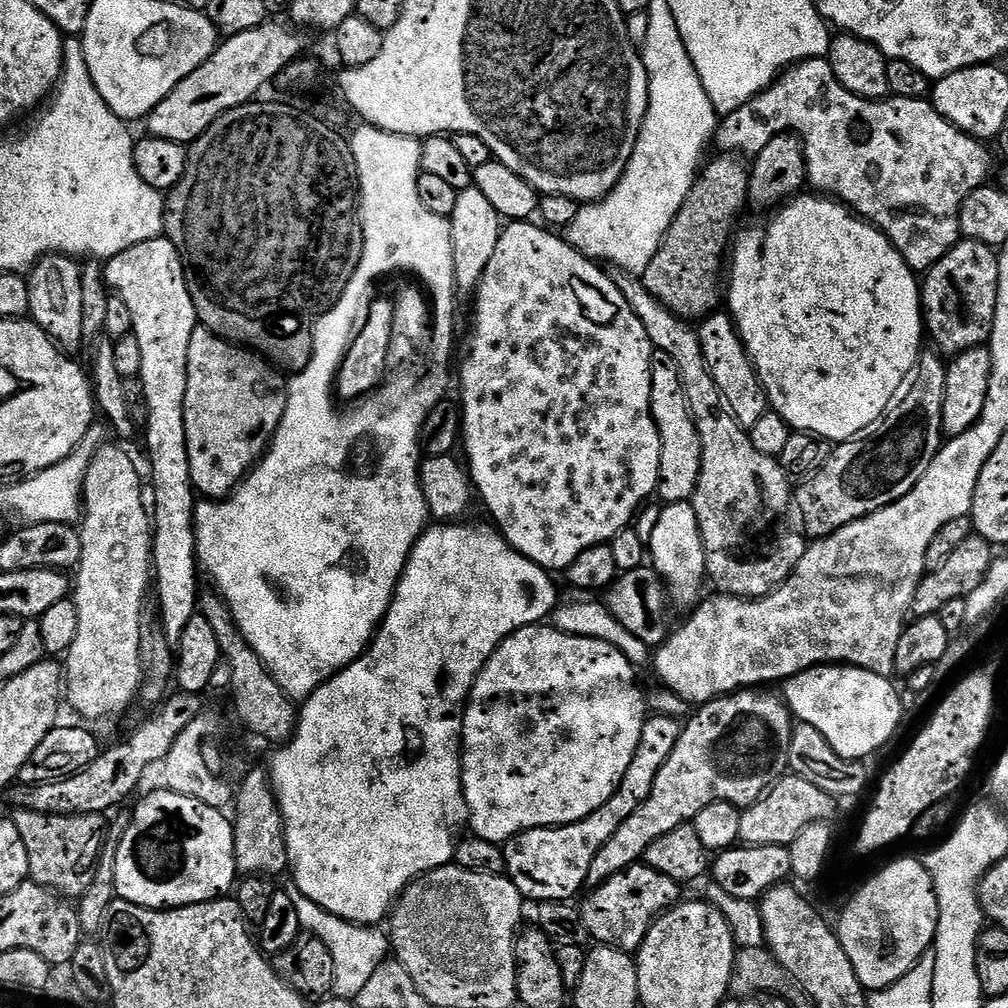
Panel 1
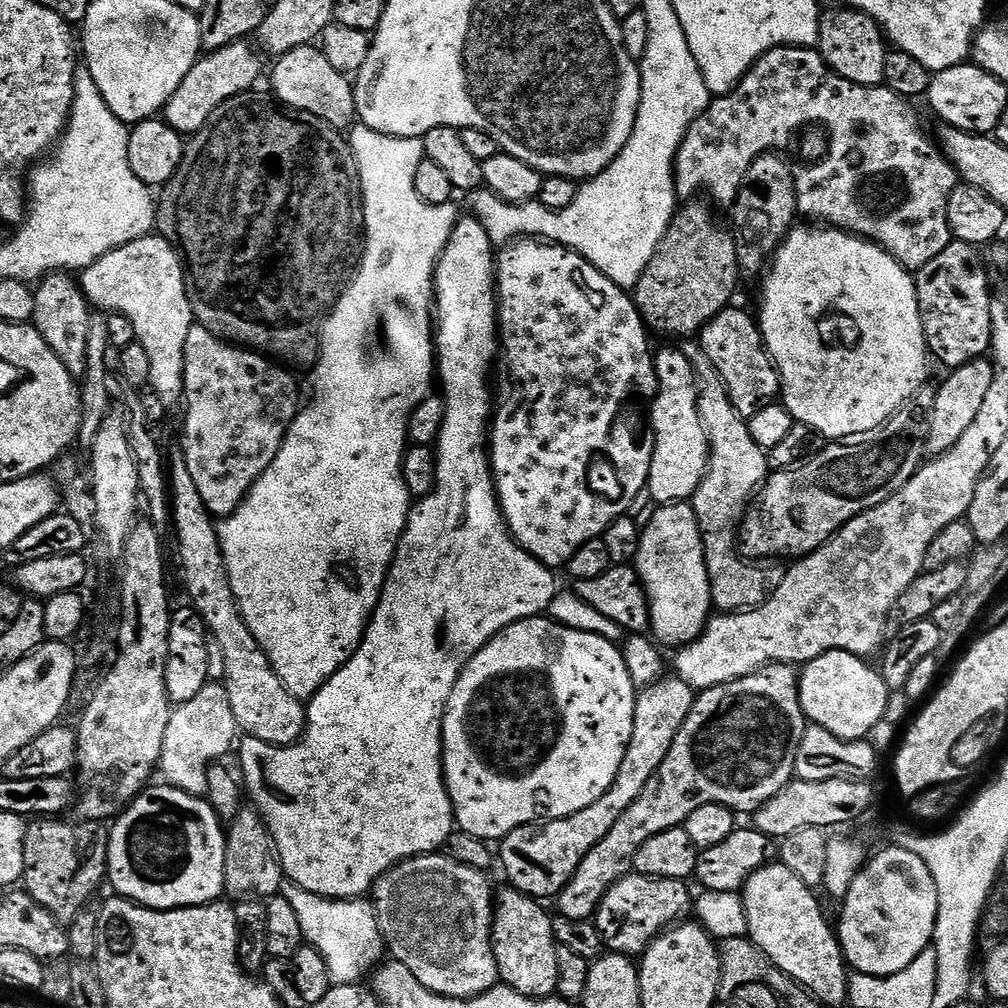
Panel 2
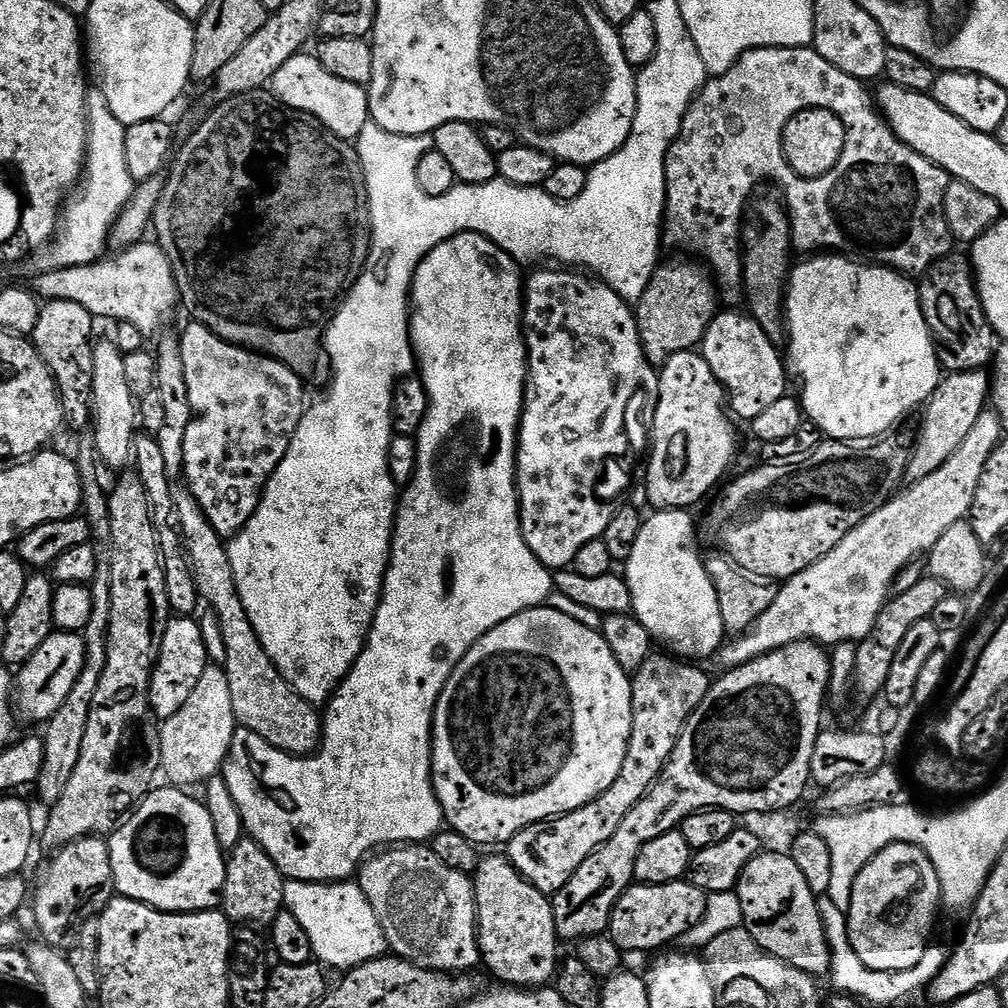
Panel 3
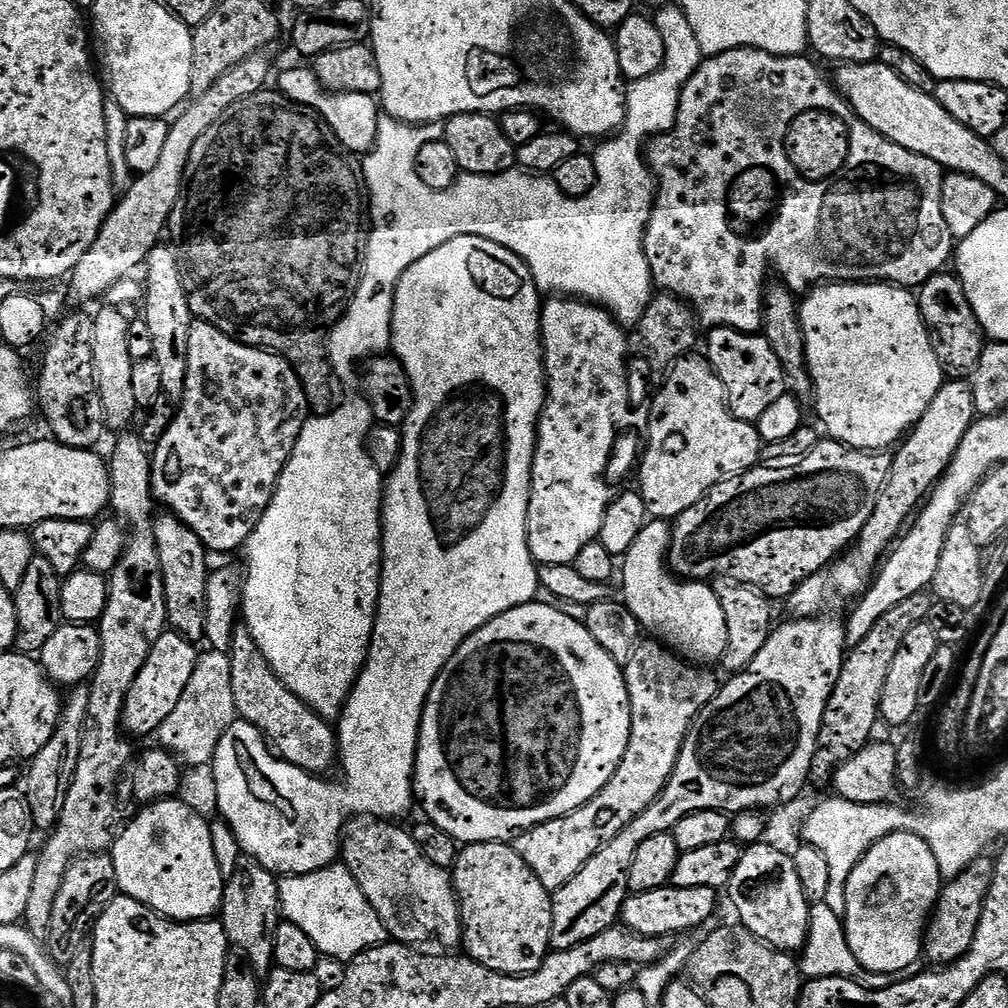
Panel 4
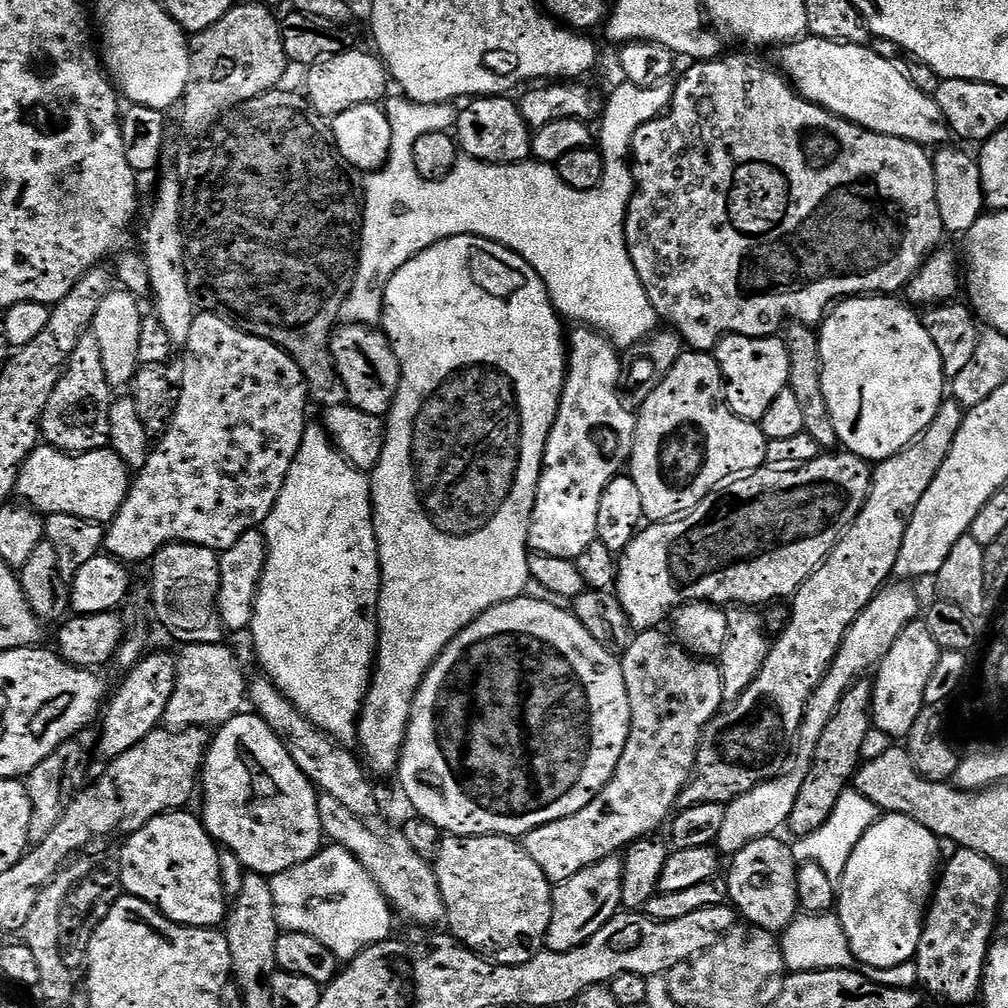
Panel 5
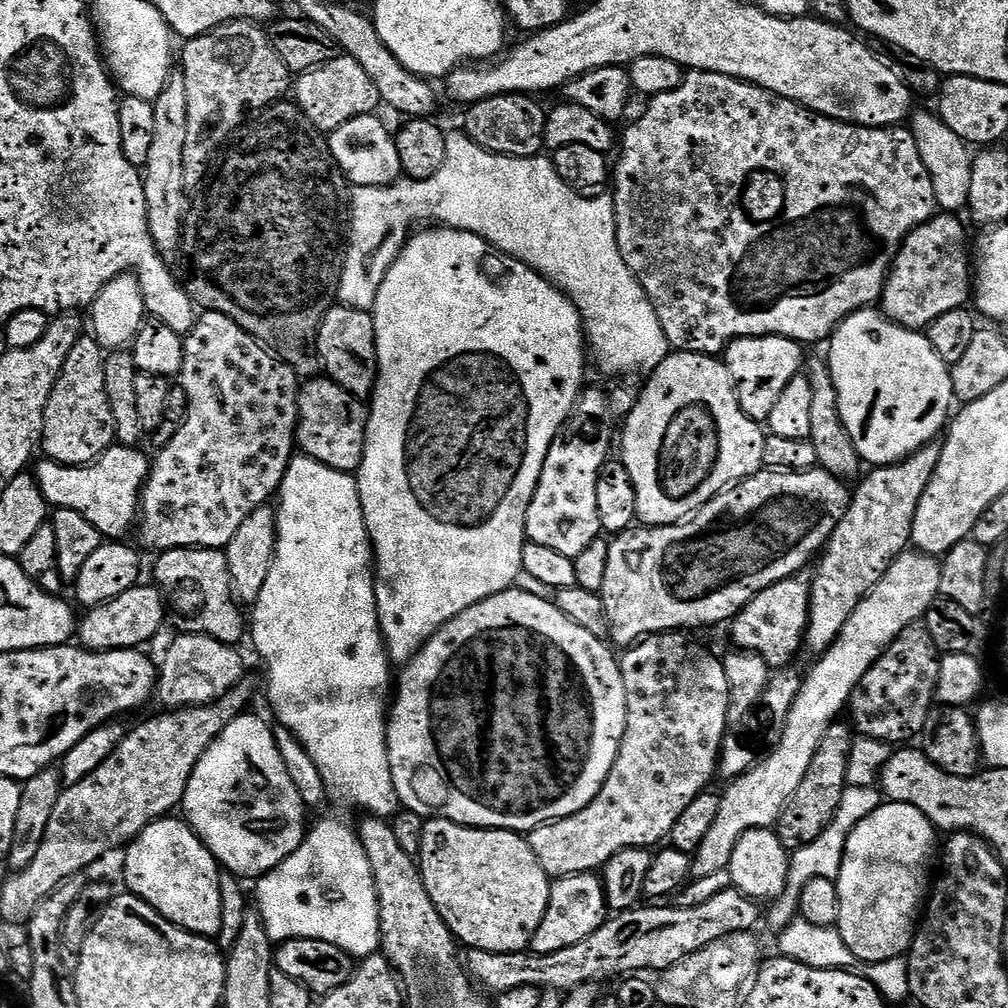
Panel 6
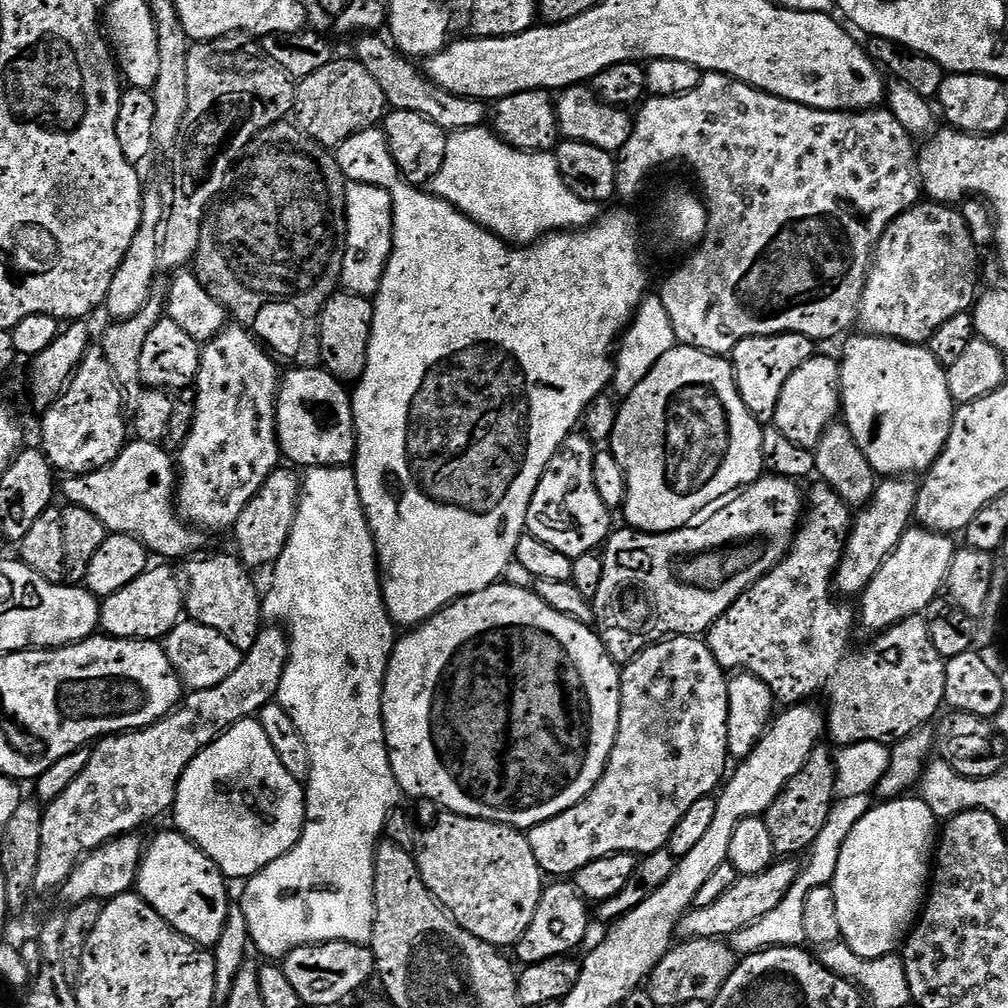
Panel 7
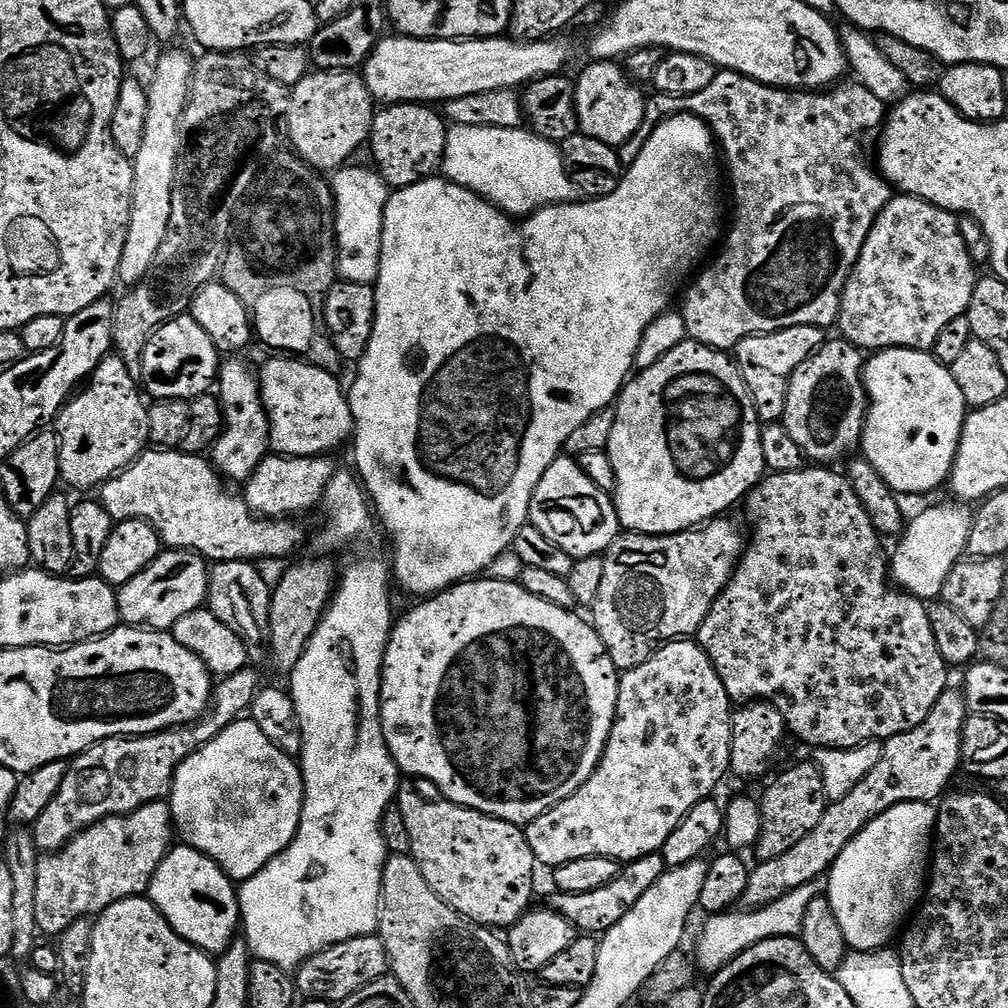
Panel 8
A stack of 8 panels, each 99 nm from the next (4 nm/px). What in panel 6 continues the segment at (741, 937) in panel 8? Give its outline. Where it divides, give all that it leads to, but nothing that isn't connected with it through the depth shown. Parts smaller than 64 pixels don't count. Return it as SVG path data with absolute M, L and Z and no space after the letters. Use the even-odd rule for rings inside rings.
M862 786L845 788L842 802L838 802L838 814L834 814L830 826L826 826L826 830L822 830L822 834L818 834L818 838L814 838L814 842L810 842L810 846L802 846L796 852L791 853L788 862L788 885L775 905L775 908L777 907L777 929L783 930L786 925L797 919L802 890L806 886L806 882L814 882L814 878L834 881L838 879L842 870L842 858L848 836L854 830L854 826L858 826L858 822L862 822L862 818L869 816L878 807L876 796L878 797L876 788L863 788Z

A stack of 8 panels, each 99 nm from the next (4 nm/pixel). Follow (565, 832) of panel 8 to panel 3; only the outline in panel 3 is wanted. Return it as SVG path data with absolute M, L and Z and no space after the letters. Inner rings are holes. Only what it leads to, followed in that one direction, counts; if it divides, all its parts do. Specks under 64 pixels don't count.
M653 654L642 664L631 677L632 682L632 729L630 742L626 750L626 762L622 762L622 770L618 770L618 778L614 778L607 790L596 800L578 810L558 816L543 824L531 824L506 845L508 861L539 892L551 898L556 895L570 878L574 878L574 870L590 858L598 848L606 843L622 826L622 818L638 806L660 772L666 766L686 722L692 711L706 698L710 687L710 679L703 672L703 667L687 660L679 659L671 654Z

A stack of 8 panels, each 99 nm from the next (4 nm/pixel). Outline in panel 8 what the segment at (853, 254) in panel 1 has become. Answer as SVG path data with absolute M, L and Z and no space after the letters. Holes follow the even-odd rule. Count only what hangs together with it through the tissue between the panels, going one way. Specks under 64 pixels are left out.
M886 348L867 357L862 377L866 393L866 415L864 417L864 434L862 437L863 459L868 460L870 466L874 466L874 470L878 470L880 477L897 494L905 492L908 496L920 496L923 492L934 491L940 483L944 484L945 480L952 473L952 463L955 460L956 450L959 448L960 434L963 430L966 415L966 405L962 398L962 389L959 388L958 382L954 382L954 374L951 367L947 364L939 364L931 351L919 352L913 348Z

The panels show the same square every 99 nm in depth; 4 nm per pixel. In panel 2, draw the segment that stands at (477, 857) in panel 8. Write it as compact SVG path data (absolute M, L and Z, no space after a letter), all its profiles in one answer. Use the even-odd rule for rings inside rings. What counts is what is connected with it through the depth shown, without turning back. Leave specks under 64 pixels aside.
M504 886L504 889L499 889L498 895L494 900L494 921L492 924L492 948L496 951L496 961L498 962L498 970L500 971L500 980L507 987L512 988L518 994L529 996L535 1000L546 1000L556 996L556 987L558 986L558 945L554 938L554 930L552 929L553 917L548 916L548 912L544 909L545 905L541 901L527 896L524 892L519 892L517 888Z

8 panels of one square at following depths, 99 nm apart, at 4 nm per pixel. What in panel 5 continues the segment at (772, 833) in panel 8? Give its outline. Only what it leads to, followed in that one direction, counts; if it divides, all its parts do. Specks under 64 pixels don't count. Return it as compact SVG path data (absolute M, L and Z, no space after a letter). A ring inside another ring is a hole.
M861 678L852 685L851 690L842 694L842 702L838 702L838 710L826 722L826 730L822 730L822 738L818 738L818 746L812 755L812 765L802 782L802 790L798 790L798 799L794 801L794 810L790 810L787 831L799 838L806 834L814 834L818 826L834 814L834 806L838 806L838 798L849 791L850 783L856 775L856 769L862 763L862 741L872 729L872 685L873 681Z

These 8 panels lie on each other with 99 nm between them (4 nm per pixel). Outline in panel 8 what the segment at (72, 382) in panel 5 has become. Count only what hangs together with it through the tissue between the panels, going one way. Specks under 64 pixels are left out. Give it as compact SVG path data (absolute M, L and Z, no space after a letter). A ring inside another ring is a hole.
M110 354L92 371L86 383L60 409L60 415L54 421L54 431L60 437L60 479L66 485L77 488L80 494L88 494L99 489L100 485L115 478L119 472L130 467L141 452L149 447L148 410L144 404L141 385L137 377L126 370L126 362L115 354Z

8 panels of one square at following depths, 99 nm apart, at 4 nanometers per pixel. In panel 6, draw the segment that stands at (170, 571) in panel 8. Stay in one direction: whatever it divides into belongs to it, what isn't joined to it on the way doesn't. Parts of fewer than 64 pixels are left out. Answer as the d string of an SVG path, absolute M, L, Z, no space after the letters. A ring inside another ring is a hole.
M137 586L118 594L110 602L100 604L97 608L87 609L78 624L78 640L89 652L109 652L119 648L139 649L140 644L152 640L160 632L166 616L166 598L155 586Z

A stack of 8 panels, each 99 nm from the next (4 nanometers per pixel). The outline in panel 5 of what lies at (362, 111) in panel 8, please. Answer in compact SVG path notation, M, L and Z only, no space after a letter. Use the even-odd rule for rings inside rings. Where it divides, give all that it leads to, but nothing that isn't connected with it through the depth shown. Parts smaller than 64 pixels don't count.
M353 46L347 52L313 64L307 69L306 99L319 116L333 118L363 104L379 105L389 95L387 94L388 84L390 88L388 69L384 67L379 55L369 52L363 52L359 46Z

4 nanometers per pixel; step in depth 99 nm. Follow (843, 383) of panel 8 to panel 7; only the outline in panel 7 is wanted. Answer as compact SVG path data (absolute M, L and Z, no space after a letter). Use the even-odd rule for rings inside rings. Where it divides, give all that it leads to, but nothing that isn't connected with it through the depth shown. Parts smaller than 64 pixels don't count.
M814 354L782 386L782 395L778 397L778 406L774 417L774 427L782 430L790 442L803 448L815 449L822 434L830 425L837 423L841 415L840 402L840 365L828 356Z

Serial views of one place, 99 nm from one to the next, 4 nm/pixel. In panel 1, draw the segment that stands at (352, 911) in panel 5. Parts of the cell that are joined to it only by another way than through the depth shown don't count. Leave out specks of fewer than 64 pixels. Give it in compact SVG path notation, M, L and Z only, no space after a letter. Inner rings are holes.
M294 886L287 889L290 902L294 902L294 907L298 910L298 922L305 933L322 938L326 942L326 950L334 954L334 986L332 992L339 999L355 1001L356 996L366 986L366 981L382 966L384 960L390 956L390 940L387 935L380 933L381 929L376 926L365 926L363 924L352 924L348 920L338 918L322 906L310 902Z

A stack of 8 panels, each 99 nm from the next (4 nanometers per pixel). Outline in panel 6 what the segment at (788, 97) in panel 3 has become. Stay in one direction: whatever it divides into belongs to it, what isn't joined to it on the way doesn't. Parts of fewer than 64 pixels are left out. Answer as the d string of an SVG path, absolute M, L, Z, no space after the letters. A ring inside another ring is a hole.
M689 71L678 90L670 90L670 94L658 94L647 101L648 109L625 130L624 136L619 137L618 152L620 157L614 160L614 171L610 176L610 195L614 202L614 222L616 223L616 241L618 250L622 254L622 262L636 275L637 282L646 290L658 318L662 322L662 330L666 334L669 345L678 352L697 352L703 356L719 357L727 349L733 340L742 336L785 336L799 342L801 345L816 344L819 340L827 341L836 328L847 316L859 312L861 308L871 308L884 295L884 283L888 281L888 273L892 270L892 264L900 253L902 242L914 231L919 224L925 224L931 217L937 215L938 209L934 198L934 182L930 182L930 174L926 174L926 166L922 162L922 154L918 154L916 139L907 127L894 128L863 128L861 124L847 124L841 120L831 120L817 112L811 112L808 108L796 104L793 100L782 98L770 90L760 88L757 84L751 84L748 80L739 80L726 74L717 72Z

